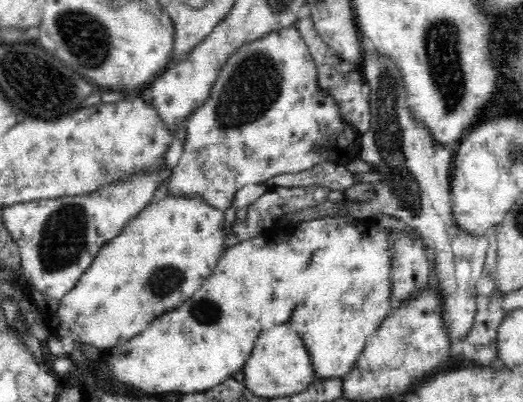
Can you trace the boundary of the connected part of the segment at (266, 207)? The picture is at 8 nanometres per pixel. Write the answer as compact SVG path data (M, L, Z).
M321 185L269 188L261 198L258 198L255 202L247 206L247 217L245 221L240 225L229 228L224 236L225 250L229 246L235 246L235 244L239 244L245 240L251 240L266 230L270 230L274 227L273 220L283 216L283 214L289 215L302 208L315 207L321 204L329 196L331 191L331 189L327 189Z

